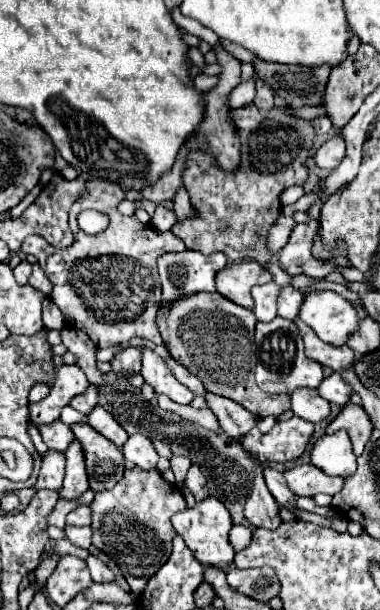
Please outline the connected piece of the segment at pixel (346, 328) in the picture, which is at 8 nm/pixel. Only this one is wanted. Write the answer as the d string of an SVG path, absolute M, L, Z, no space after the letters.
M317 291L305 295L299 319L307 323L321 341L331 345L347 345L349 335L359 329L359 311L333 291Z

